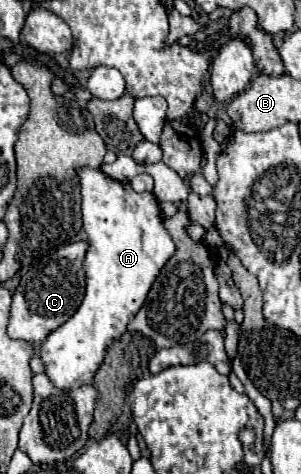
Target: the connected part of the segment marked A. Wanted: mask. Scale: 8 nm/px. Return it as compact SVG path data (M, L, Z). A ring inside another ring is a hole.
M80 167L76 171L76 177L80 181L80 193L82 193L82 223L84 231L88 233L88 245L90 245L84 259L86 295L80 309L64 325L60 325L60 329L52 331L46 337L40 353L46 367L44 373L48 373L52 383L60 389L72 389L84 383L92 383L106 349L114 339L118 339L126 331L128 321L140 311L160 269L176 251L176 245L164 227L162 207L156 201L154 193L136 193L128 183L112 179L104 171L92 167Z

